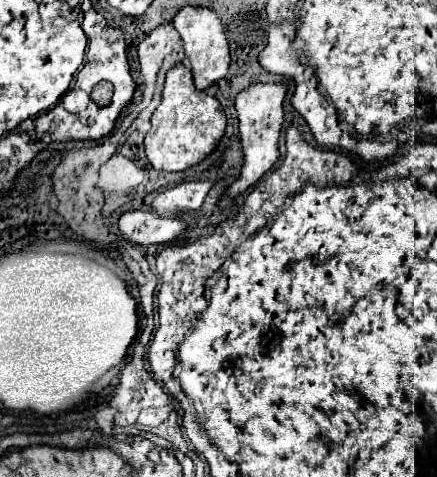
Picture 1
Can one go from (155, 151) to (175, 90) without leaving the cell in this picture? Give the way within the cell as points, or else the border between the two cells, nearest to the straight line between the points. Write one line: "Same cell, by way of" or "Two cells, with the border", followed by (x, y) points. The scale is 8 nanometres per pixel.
Same cell, by way of (166, 121)

